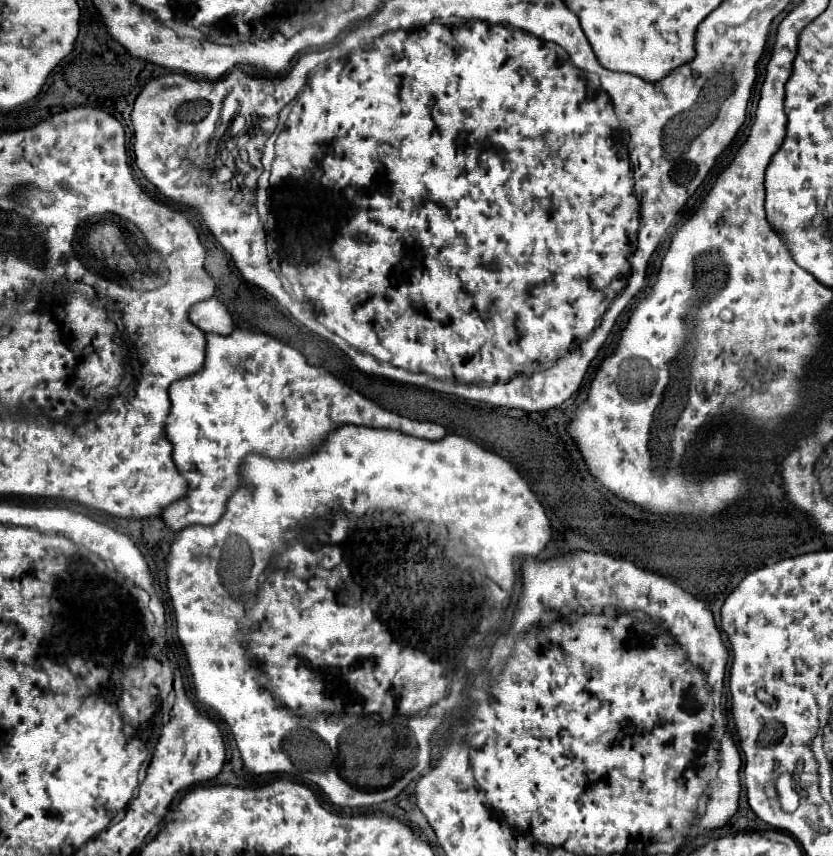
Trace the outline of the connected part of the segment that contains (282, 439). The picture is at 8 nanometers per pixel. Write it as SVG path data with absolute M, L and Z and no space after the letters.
M235 329L229 335L205 333L205 339L205 363L201 371L173 383L171 411L165 423L165 437L173 445L173 463L187 479L187 495L161 511L163 523L173 533L179 533L189 525L215 525L223 517L229 497L241 487L239 469L245 457L251 453L269 459L299 459L315 453L323 445L327 435L341 425L383 427L427 441L439 441L445 437L445 429L441 425L407 419L383 409L325 369L311 367L295 347L275 337L257 333L253 329Z

